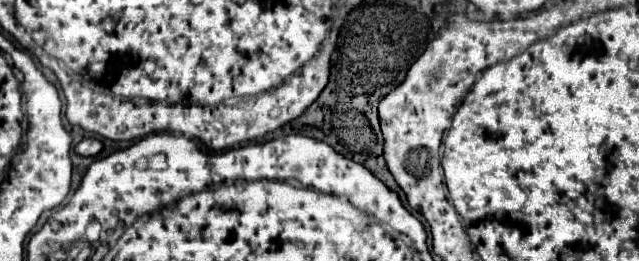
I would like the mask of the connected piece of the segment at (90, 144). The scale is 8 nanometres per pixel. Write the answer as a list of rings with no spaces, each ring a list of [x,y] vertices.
[[[87,138],[75,146],[75,152],[81,156],[95,156],[101,152],[101,148],[103,148],[103,144],[97,138]]]

